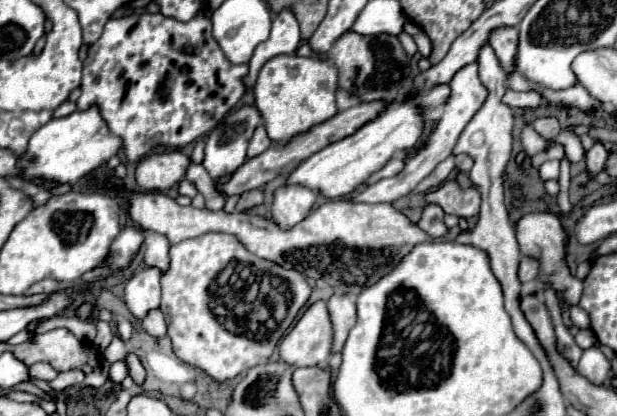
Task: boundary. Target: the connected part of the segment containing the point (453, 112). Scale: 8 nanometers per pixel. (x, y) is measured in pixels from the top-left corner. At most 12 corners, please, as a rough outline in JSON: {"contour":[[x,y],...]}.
{"contour":[[477,63],[453,75],[435,131],[395,177],[351,201],[391,203],[453,153],[487,89]]}

